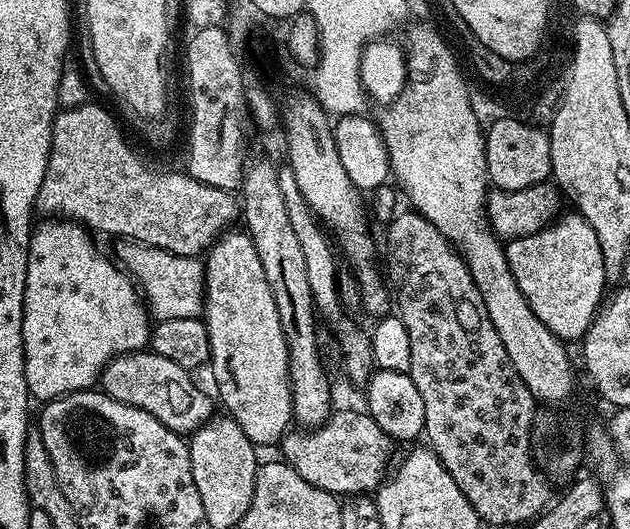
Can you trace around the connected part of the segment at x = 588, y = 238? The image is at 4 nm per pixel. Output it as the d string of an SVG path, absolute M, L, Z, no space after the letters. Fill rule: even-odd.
M569 211L566 217L565 214L558 216L552 225L539 230L535 235L527 235L508 242L504 250L511 267L511 275L515 275L515 283L519 283L519 291L523 291L531 311L539 315L543 327L547 327L566 343L580 342L589 330L593 318L602 308L601 292L607 288L603 251L599 249L599 238L595 235L591 223L583 220L580 213Z

